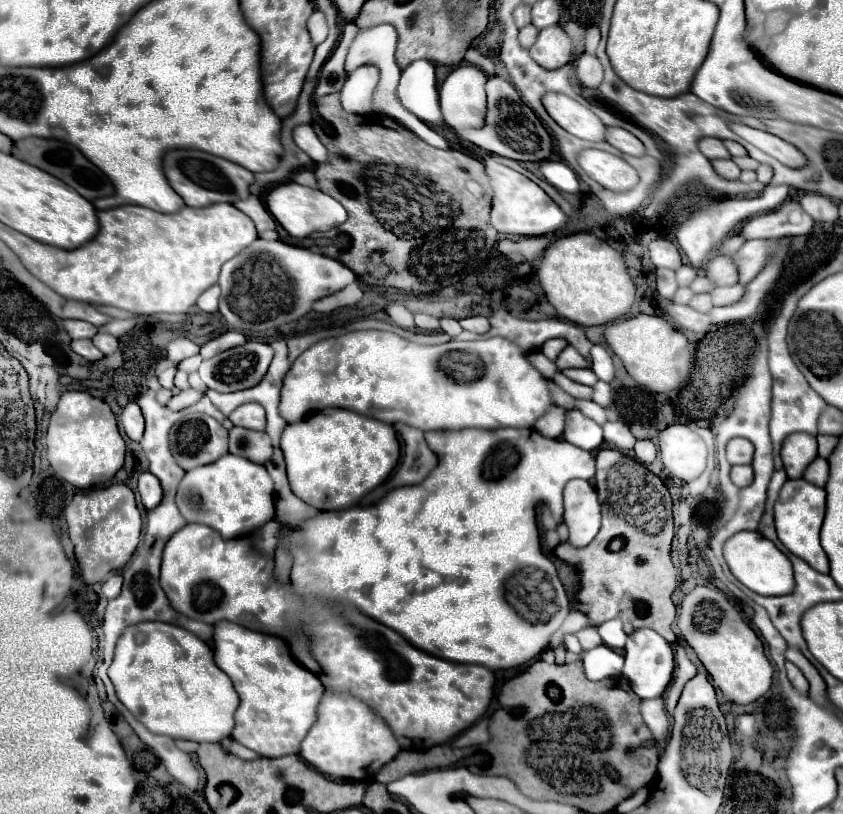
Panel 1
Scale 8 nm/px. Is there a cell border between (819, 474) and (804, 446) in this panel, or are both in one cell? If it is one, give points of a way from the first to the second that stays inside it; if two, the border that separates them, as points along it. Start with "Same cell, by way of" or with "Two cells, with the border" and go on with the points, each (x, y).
Two cells, with the border (803, 478), (804, 470), (806, 470), (808, 464), (810, 464), (810, 462), (812, 462), (812, 460), (814, 458), (817, 458), (818, 456)

